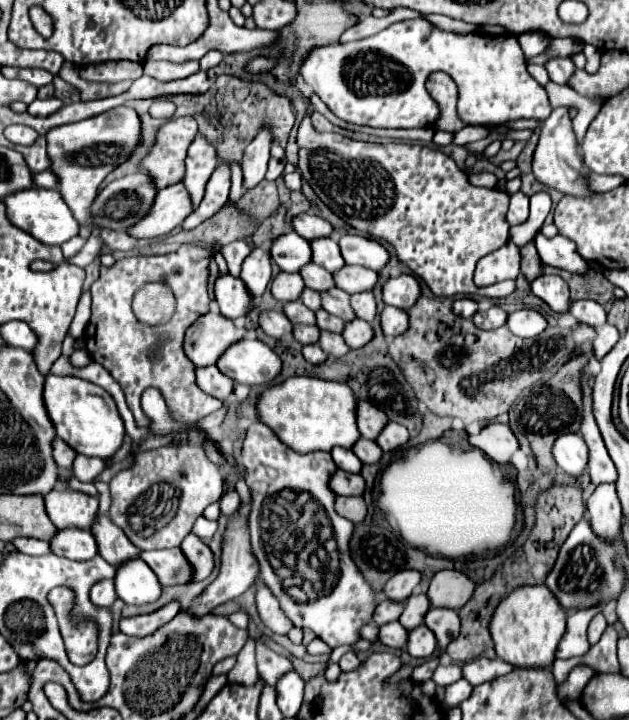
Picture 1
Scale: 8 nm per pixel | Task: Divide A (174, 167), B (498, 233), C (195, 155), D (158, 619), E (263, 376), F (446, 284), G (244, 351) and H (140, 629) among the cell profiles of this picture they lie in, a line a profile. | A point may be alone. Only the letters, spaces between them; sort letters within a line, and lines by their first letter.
A
B F
C
D H
E G

